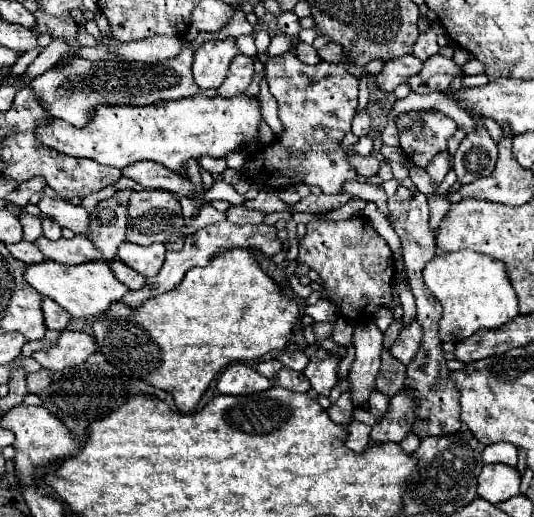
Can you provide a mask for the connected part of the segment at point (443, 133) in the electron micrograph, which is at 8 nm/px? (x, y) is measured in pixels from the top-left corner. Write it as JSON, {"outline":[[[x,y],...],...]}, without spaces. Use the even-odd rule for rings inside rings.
{"outline":[[[409,111],[397,117],[397,127],[401,133],[401,149],[405,155],[419,167],[427,167],[435,155],[447,151],[447,139],[457,131],[457,125],[451,117],[439,111],[421,111],[423,131],[409,133],[409,123],[417,117],[417,111]]]}

